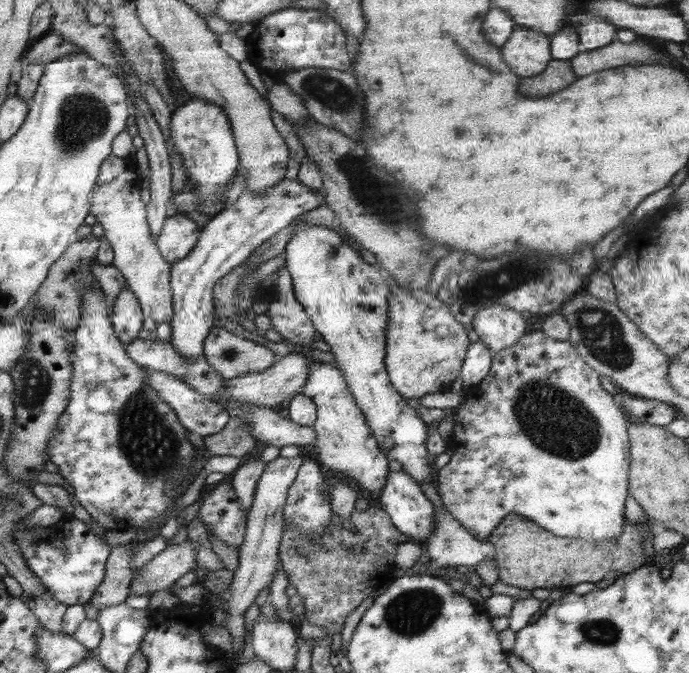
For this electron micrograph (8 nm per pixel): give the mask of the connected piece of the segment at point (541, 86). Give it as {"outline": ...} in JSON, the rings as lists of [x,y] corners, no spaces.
{"outline":[[[552,60],[542,74],[529,78],[522,77],[517,90],[524,98],[548,96],[574,84],[578,78],[580,77],[574,75],[570,62]]]}

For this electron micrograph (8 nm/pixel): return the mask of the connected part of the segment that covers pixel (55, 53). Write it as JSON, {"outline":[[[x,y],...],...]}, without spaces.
{"outline":[[[51,32],[44,38],[39,38],[36,43],[30,49],[30,52],[26,53],[26,56],[22,59],[20,69],[26,69],[30,65],[48,65],[55,64],[59,58],[66,56],[68,53],[75,53],[76,51],[82,51],[80,47],[66,41],[62,35]]]}

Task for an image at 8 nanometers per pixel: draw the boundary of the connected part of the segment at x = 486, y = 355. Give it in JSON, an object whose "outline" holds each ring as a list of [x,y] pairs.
{"outline":[[[478,339],[470,344],[461,370],[464,390],[481,383],[492,370],[494,353]]]}

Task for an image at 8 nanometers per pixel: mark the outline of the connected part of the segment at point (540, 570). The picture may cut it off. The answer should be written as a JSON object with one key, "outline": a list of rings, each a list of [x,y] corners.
{"outline":[[[513,514],[502,520],[497,531],[487,541],[495,548],[499,582],[533,591],[535,588],[566,589],[581,582],[597,583],[612,570],[617,570],[619,576],[636,571],[648,564],[640,539],[643,535],[644,532],[638,526],[633,526],[626,520],[622,534],[606,539],[606,542],[556,536],[524,516]]]}

